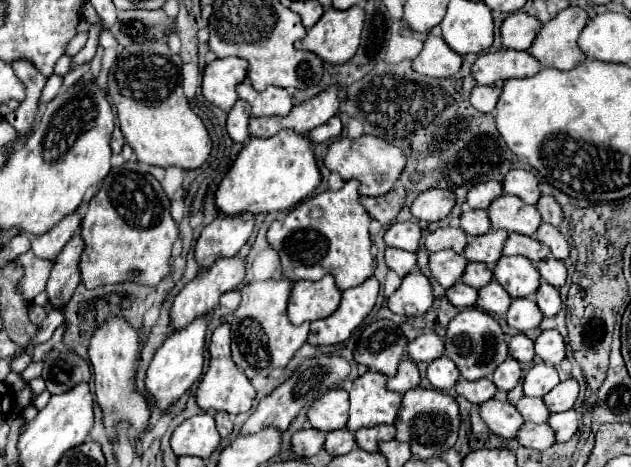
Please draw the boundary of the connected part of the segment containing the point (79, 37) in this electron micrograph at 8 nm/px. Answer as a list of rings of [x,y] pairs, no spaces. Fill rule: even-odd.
[[[87,32],[76,33],[76,37],[66,45],[66,55],[68,57],[74,57],[86,45],[86,39],[88,39]]]

